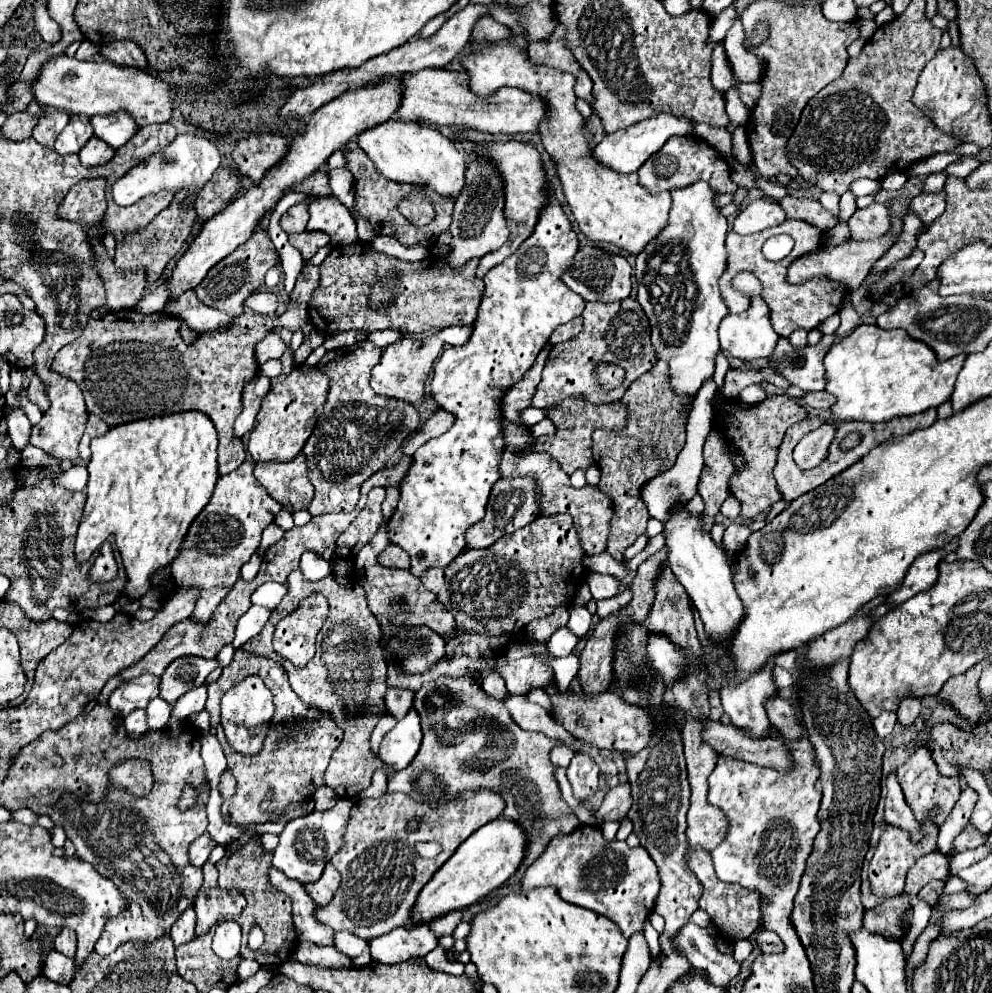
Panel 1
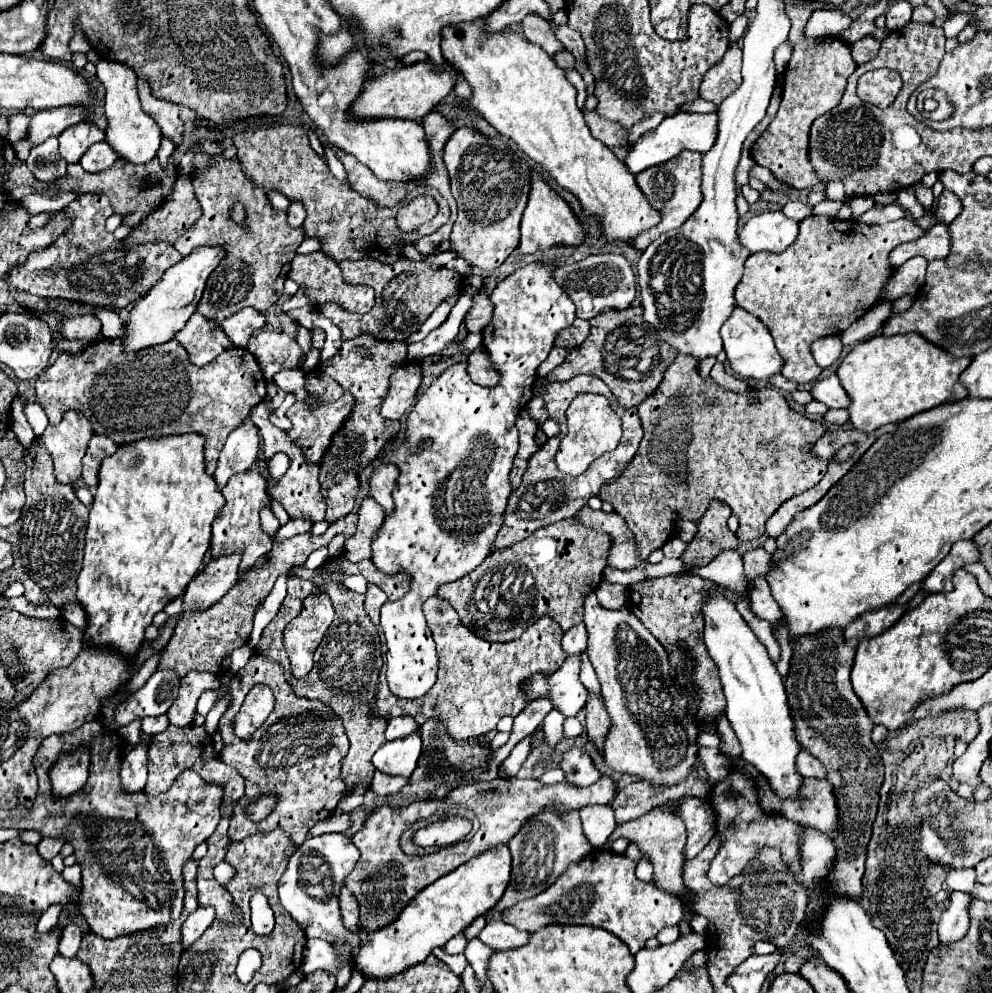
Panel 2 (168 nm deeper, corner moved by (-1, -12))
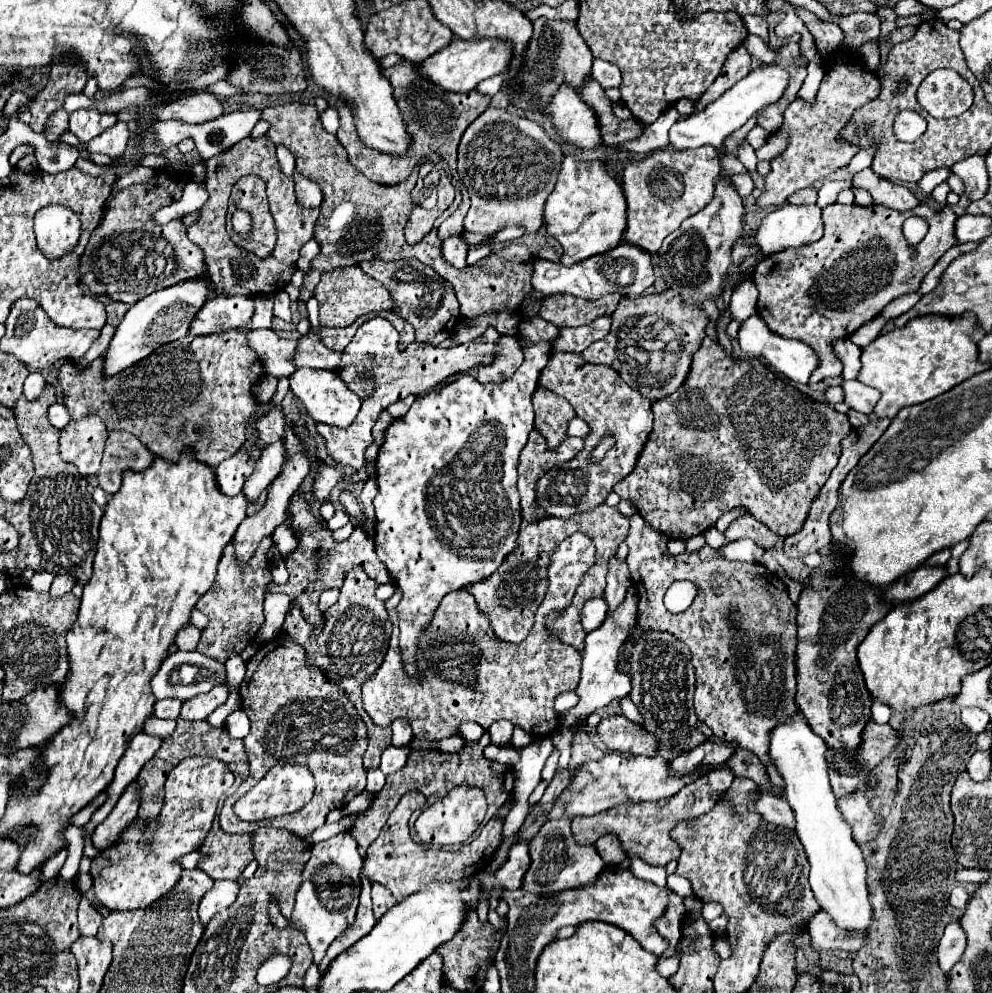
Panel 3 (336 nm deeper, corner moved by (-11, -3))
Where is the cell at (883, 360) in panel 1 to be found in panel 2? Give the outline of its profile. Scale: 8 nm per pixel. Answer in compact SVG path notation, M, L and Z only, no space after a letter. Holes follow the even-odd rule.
M904 333L904 335L894 335L894 337L884 337L876 335L868 341L858 343L840 363L836 369L836 375L844 387L844 391L850 397L850 405L846 407L850 413L850 423L854 429L870 433L882 425L888 423L902 423L922 411L934 409L944 403L954 403L966 397L966 389L958 381L960 373L970 365L970 357L950 357L948 353L942 353L936 345L930 345L928 341L922 341L916 333Z

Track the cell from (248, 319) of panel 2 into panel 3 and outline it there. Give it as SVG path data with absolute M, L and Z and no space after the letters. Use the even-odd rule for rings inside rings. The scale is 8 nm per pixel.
M214 296L194 316L188 334L208 336L224 334L230 328L244 326L252 318L254 300L248 296Z

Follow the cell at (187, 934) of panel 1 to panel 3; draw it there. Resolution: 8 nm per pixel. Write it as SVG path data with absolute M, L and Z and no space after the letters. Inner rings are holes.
M216 880L214 886L210 888L210 892L206 892L202 902L200 902L200 908L198 908L200 920L204 924L208 924L214 914L218 914L220 910L226 910L230 904L234 904L234 900L238 896L238 890L240 890L238 882Z

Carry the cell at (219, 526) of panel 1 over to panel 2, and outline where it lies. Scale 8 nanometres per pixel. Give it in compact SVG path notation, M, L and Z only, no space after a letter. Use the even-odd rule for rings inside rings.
M252 467L248 471L242 471L242 473L236 473L234 477L230 477L226 487L222 489L222 495L224 495L226 503L212 525L210 559L238 553L240 555L238 581L240 581L242 577L246 577L246 573L252 569L252 565L258 561L258 557L266 555L272 549L272 539L260 529L260 519L258 519L260 509L270 507L270 497L266 493L266 479L258 469Z

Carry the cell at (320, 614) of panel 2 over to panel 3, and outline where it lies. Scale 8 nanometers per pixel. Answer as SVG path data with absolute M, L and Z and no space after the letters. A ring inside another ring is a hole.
M300 490L294 492L288 512L292 514L292 528L302 532L302 536L298 536L298 546L296 550L286 558L286 570L290 574L288 582L284 586L274 584L276 592L288 594L290 596L290 606L298 606L302 610L304 620L308 620L314 626L314 634L320 632L320 628L324 626L322 614L318 612L318 598L324 590L328 588L340 588L344 582L344 576L348 570L352 570L354 566L360 566L368 576L372 576L374 580L378 580L380 584L384 582L392 582L392 578L388 576L384 564L380 564L376 552L374 552L374 542L366 538L366 534L360 528L354 528L354 532L350 534L350 538L336 542L332 538L332 530L328 530L326 522L318 522L310 510L310 504L306 502L304 494Z

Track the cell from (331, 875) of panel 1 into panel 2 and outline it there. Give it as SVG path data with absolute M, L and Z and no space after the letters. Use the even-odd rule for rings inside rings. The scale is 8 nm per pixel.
M342 887L340 891L340 913L342 913L342 923L350 931L358 931L358 903L354 901L354 895Z

